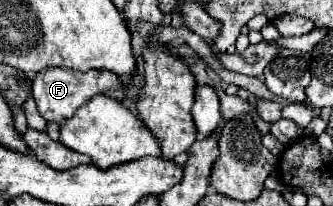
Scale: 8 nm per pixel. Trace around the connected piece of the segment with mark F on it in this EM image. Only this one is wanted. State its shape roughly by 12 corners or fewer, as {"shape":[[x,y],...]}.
{"shape":[[48,67],[32,81],[46,121],[124,89],[112,71]]}

